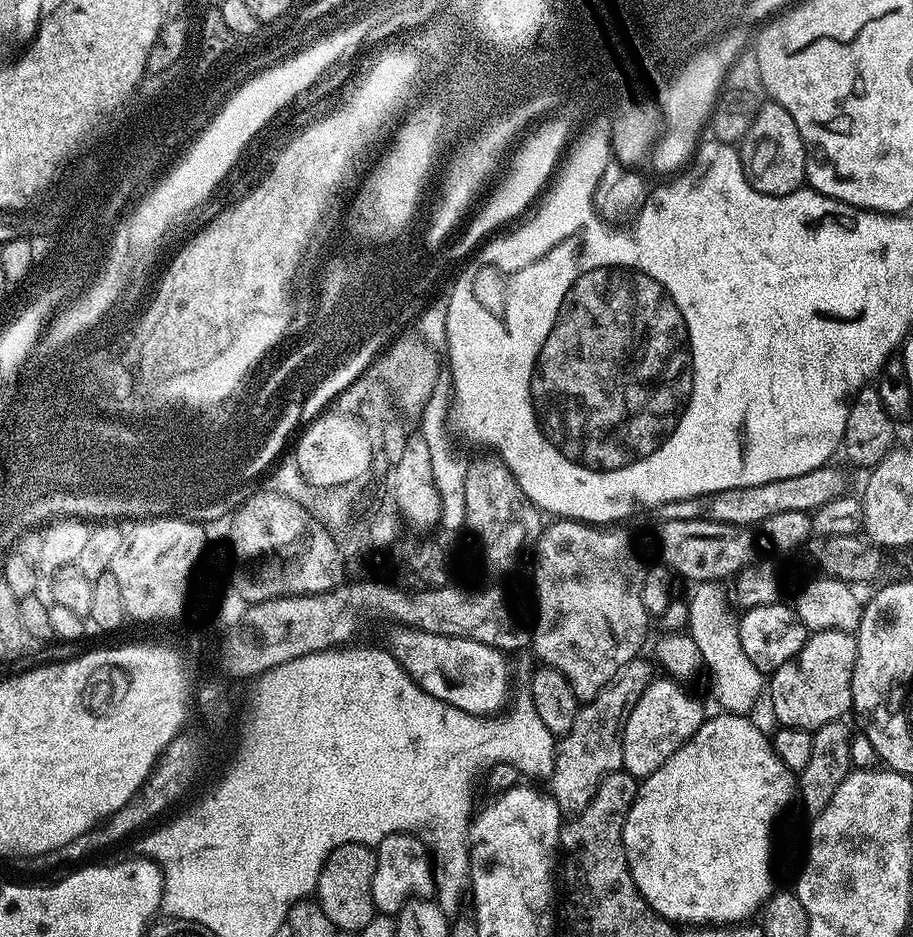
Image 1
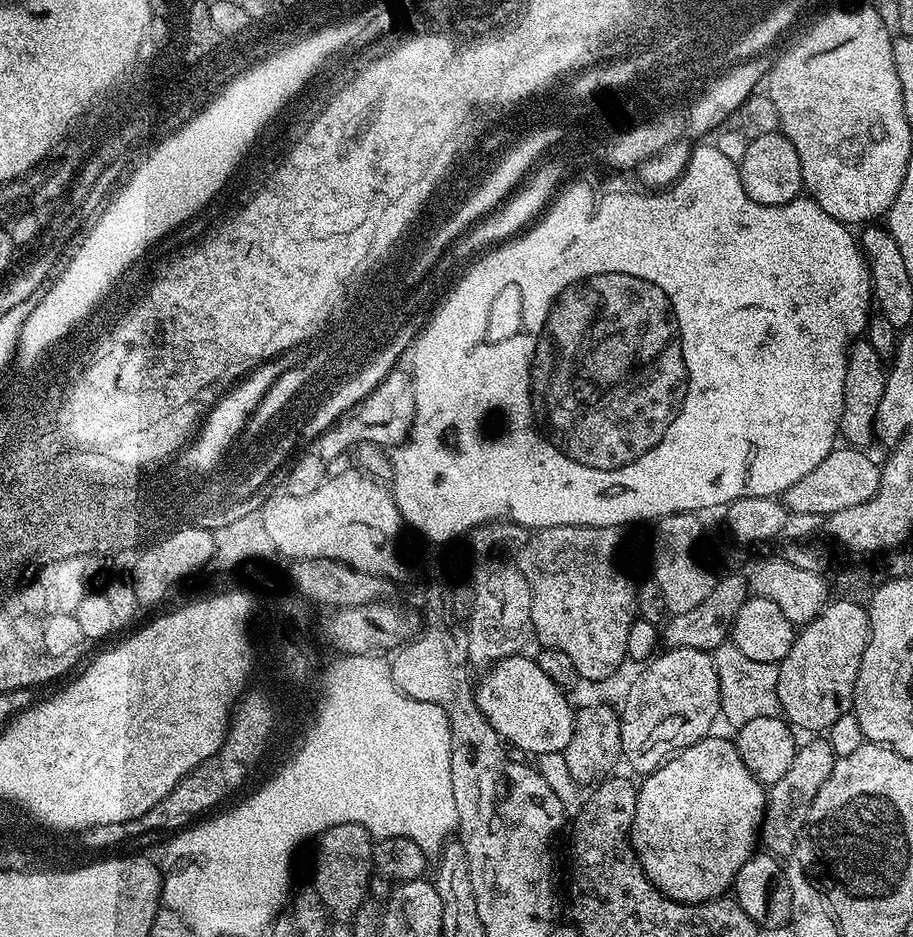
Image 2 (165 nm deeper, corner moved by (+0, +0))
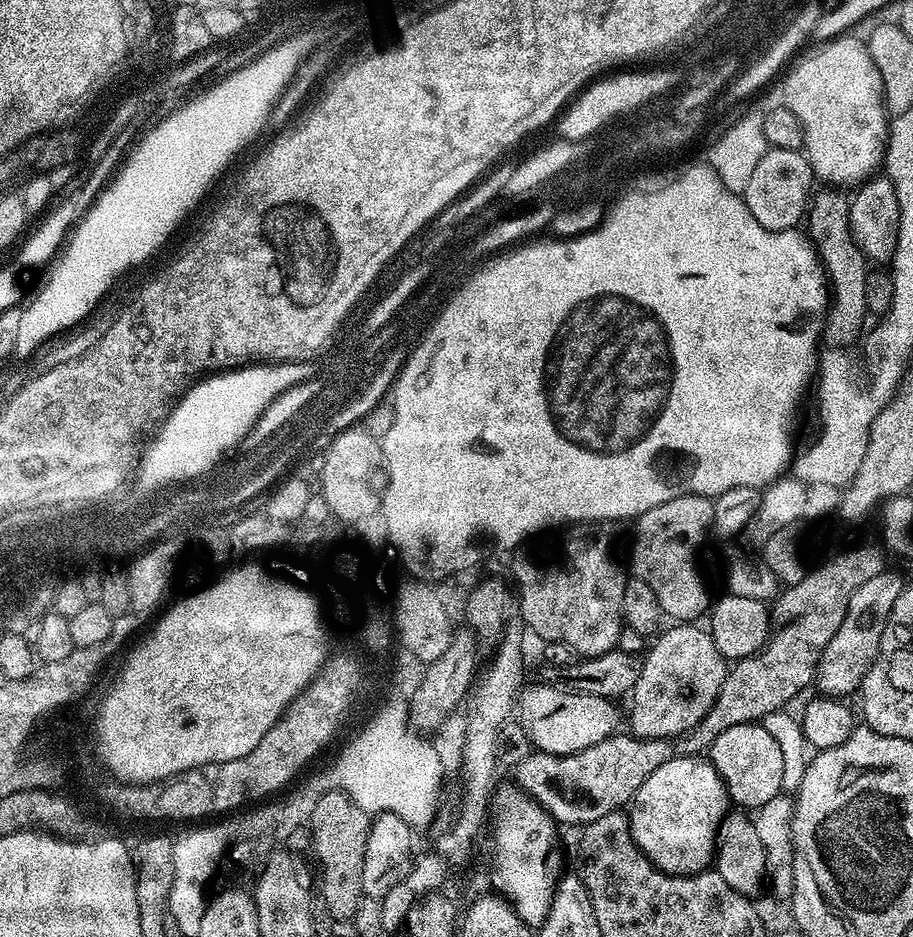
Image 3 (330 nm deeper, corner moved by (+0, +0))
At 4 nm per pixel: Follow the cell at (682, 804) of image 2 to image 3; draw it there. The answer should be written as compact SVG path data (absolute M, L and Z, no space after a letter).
M677 755L638 786L630 805L632 836L663 872L693 876L713 863L720 824L729 808L728 791L711 759Z

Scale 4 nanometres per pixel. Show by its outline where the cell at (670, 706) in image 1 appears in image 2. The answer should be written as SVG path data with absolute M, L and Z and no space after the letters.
M669 648L643 665L640 677L628 688L628 697L620 712L622 730L623 763L628 763L639 774L647 774L659 768L670 756L689 748L694 742L703 740L721 715L718 674L713 657L702 648Z

